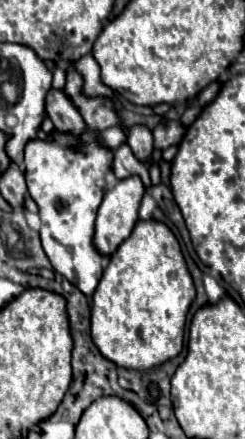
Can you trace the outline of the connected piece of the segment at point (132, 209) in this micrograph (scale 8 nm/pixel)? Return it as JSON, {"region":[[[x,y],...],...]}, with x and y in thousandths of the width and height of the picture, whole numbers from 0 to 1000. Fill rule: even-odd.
{"region":[[[518,403],[429,440],[396,481],[380,535],[380,563],[404,581],[461,581],[469,567],[535,535],[584,440],[592,426],[567,403]]]}

